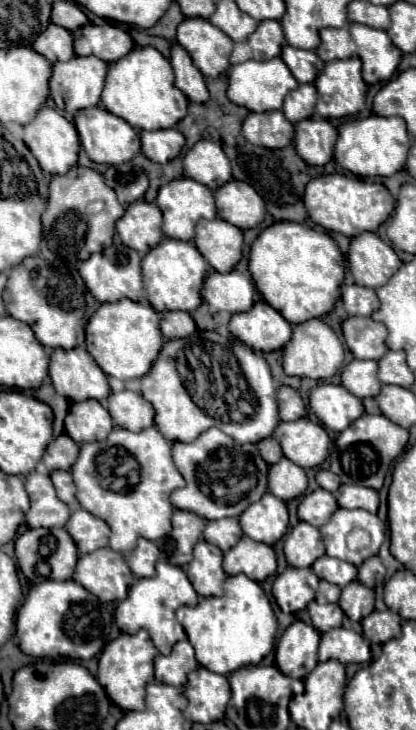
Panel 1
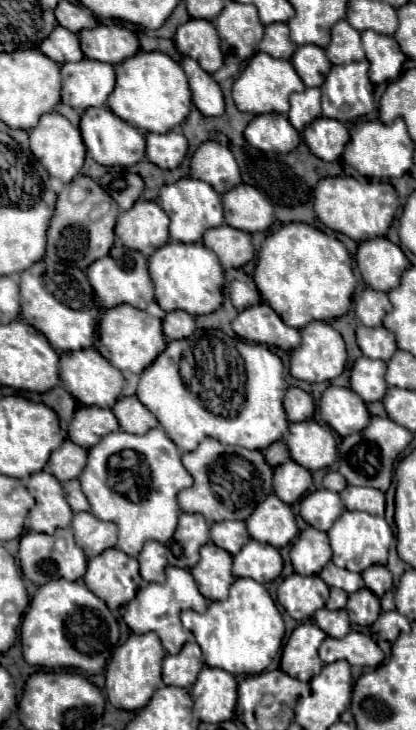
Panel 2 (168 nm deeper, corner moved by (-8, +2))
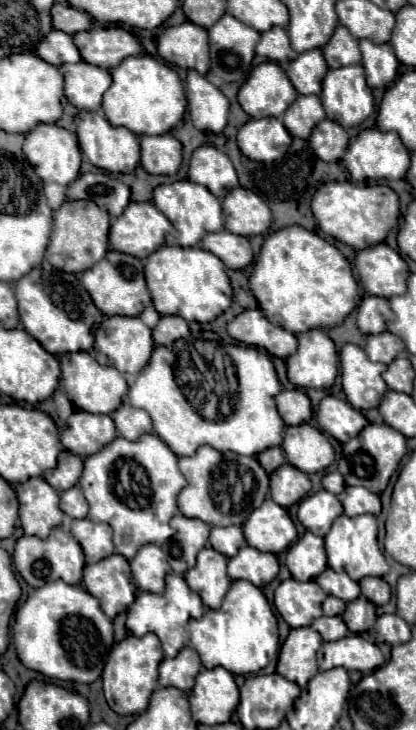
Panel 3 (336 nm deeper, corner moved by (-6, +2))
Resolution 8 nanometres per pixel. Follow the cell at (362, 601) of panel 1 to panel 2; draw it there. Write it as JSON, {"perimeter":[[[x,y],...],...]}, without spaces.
{"perimeter":[[[362,588],[348,596],[346,612],[352,624],[370,626],[380,614],[380,600],[378,596],[374,596],[374,592],[370,592],[368,588]]]}

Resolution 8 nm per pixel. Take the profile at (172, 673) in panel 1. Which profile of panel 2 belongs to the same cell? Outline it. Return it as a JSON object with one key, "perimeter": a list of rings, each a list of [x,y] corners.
{"perimeter":[[[188,642],[178,654],[166,654],[162,662],[162,680],[164,684],[190,688],[202,668],[204,660],[200,646],[196,642]]]}

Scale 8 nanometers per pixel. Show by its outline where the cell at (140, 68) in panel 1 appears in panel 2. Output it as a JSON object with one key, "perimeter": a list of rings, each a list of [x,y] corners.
{"perimeter":[[[140,50],[130,60],[116,64],[114,70],[116,88],[108,96],[108,108],[128,124],[134,124],[136,128],[146,132],[164,134],[170,132],[176,124],[182,124],[190,114],[192,100],[186,74],[182,72],[182,66],[168,54]]]}

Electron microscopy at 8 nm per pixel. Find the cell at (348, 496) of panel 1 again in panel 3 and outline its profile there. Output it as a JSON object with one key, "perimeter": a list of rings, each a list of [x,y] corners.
{"perimeter":[[[346,486],[344,492],[338,494],[338,500],[342,502],[346,516],[360,516],[366,512],[380,516],[380,496],[368,492],[366,488]]]}

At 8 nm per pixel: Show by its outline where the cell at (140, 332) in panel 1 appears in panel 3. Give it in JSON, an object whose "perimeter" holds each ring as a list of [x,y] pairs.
{"perimeter":[[[106,316],[100,328],[96,330],[96,360],[100,364],[112,364],[120,372],[138,374],[144,364],[150,360],[150,354],[154,350],[152,330],[140,320],[140,318],[126,318],[126,316]]]}

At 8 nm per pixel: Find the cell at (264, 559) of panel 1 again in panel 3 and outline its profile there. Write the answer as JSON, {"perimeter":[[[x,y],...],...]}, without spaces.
{"perimeter":[[[252,546],[242,548],[234,558],[228,560],[230,580],[248,580],[262,588],[272,582],[278,574],[278,560],[274,554],[260,552]]]}

